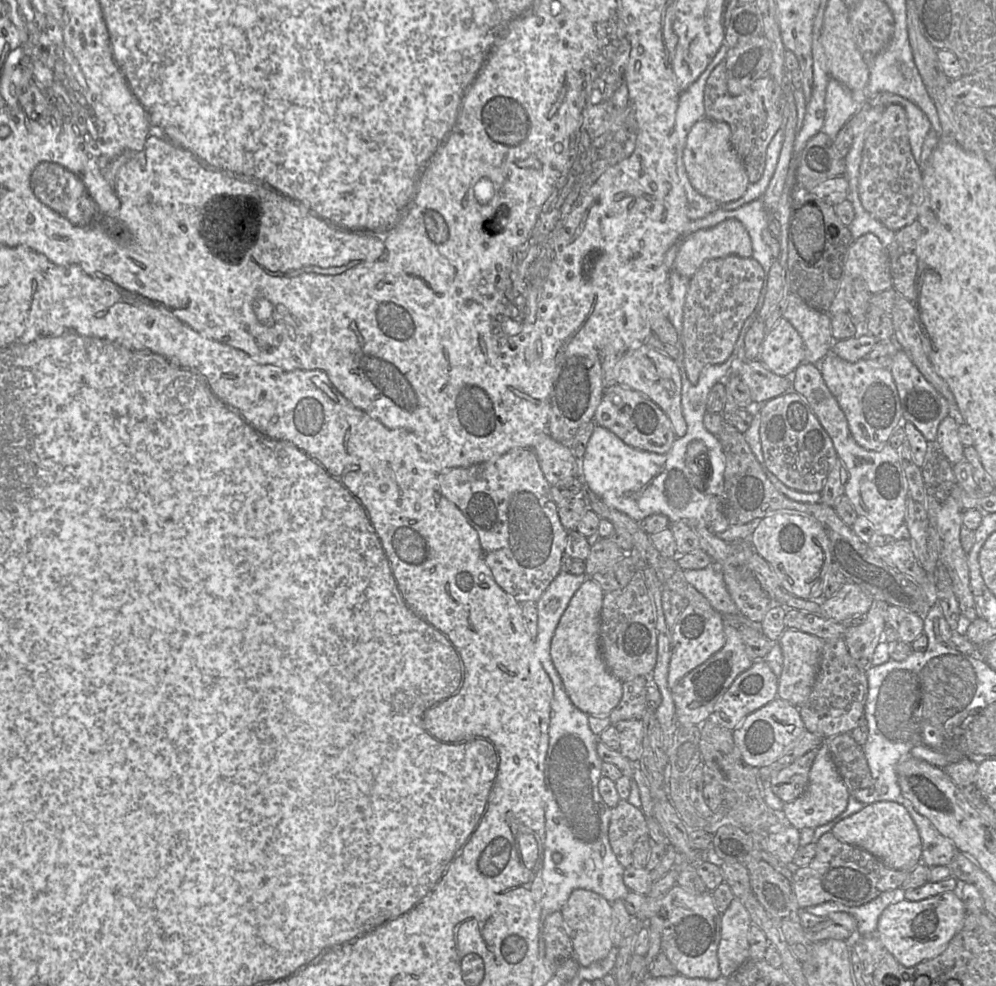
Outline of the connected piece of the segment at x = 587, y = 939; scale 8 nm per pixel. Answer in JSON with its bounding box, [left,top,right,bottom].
[560,889,615,966]

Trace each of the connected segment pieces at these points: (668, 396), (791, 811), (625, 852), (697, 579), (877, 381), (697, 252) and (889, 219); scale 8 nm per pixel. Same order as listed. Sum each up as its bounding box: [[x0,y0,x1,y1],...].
[[617,344,687,437],[782,741,849,830],[609,799,648,868],[684,563,739,615],[818,351,903,451],[673,220,753,279],[859,104,922,232]]

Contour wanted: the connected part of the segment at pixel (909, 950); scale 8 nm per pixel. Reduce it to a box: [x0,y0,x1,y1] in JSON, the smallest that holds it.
[877,891,965,967]

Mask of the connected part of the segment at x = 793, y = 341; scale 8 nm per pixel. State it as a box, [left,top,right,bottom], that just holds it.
[758,317,805,377]

